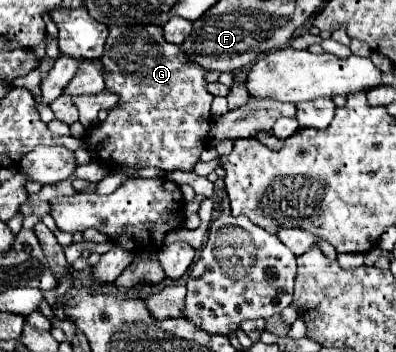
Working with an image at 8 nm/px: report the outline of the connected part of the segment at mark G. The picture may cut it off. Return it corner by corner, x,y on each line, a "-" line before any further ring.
122,25
122,27
112,27
110,29
110,35
106,39
106,45
104,45
104,55
98,59
102,69
104,69
104,81
106,81
106,89
110,93
116,93
120,97
118,105
110,109
106,121
94,125
88,133
88,139
86,141
98,141
98,151
94,151
96,159
100,163
104,163
106,167
112,167
112,165
122,165
122,167
132,167
132,169
142,169
142,167
158,167
158,169
164,169
164,171
174,171
174,169
182,169
182,171
194,171
194,165
198,163
200,159
200,153
204,147
208,147
208,131
210,131
210,121
212,121
212,113
210,113
210,105
212,105
212,99
214,95
208,93
206,85
206,75
210,73
208,69
200,67
198,63
194,63
182,49
180,45
174,45
174,43
168,43
164,37
164,31
162,27
156,27
156,25

